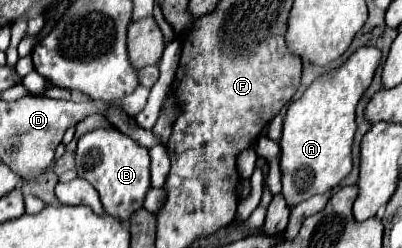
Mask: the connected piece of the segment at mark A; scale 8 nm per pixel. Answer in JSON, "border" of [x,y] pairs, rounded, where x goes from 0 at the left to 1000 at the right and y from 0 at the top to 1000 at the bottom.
{"border":[[[903,185],[868,226],[868,242],[779,323],[744,403],[729,403],[709,460],[709,516],[694,573],[699,677],[699,790],[719,839],[744,815],[828,766],[878,669],[873,581],[883,540],[883,427],[918,355],[928,298],[948,250],[948,210],[928,185]]]}

